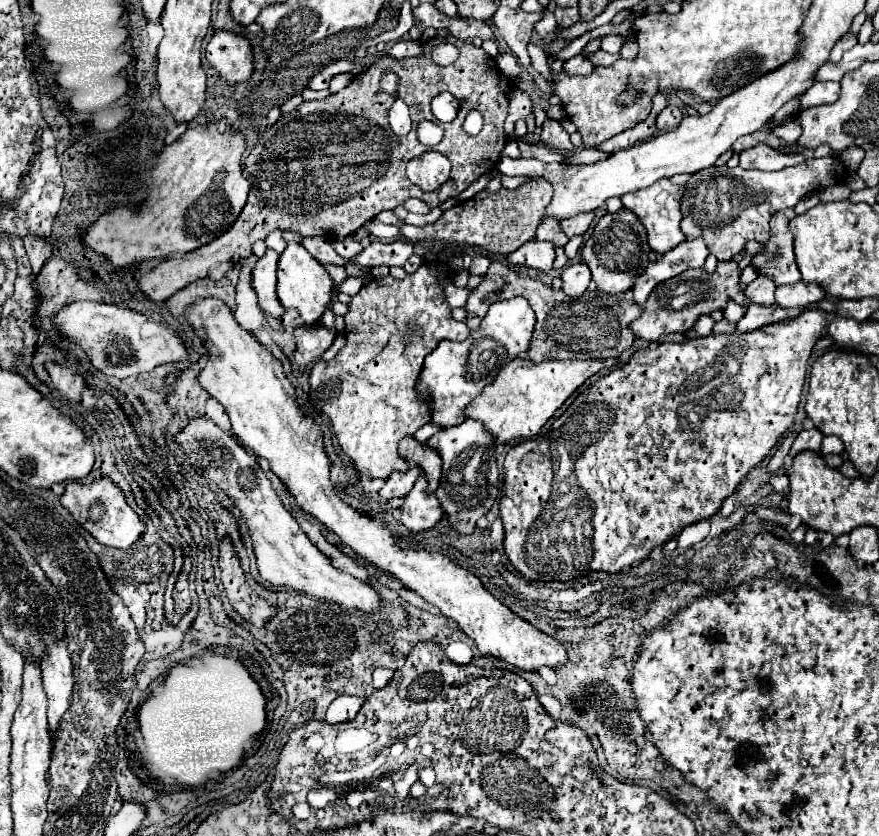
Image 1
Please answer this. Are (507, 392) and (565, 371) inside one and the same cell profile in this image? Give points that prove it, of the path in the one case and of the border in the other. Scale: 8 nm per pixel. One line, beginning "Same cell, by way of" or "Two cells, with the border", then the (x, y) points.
Same cell, by way of (509, 387), (550, 378)

